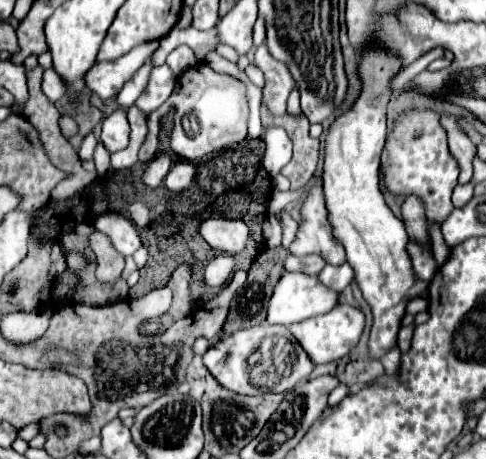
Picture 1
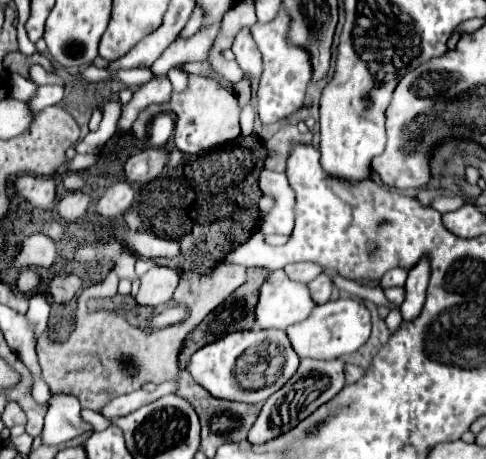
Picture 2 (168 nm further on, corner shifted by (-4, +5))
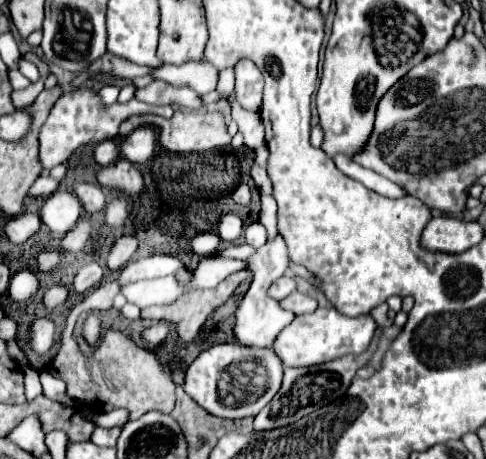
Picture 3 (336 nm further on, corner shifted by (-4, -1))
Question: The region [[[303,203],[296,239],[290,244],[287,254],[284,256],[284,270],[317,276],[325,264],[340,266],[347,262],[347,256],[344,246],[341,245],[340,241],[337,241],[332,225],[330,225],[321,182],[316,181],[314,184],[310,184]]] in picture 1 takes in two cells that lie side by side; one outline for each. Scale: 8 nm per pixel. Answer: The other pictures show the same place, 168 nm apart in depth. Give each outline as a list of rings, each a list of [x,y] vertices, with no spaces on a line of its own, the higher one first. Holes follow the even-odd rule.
[[[321,182],[310,184],[303,203],[296,239],[288,247],[287,254],[297,257],[314,254],[332,266],[346,263],[345,248],[340,241],[337,241],[329,222]]]
[[[308,255],[304,257],[284,256],[284,270],[286,272],[301,272],[312,276],[317,276],[322,271],[326,261],[317,255]]]

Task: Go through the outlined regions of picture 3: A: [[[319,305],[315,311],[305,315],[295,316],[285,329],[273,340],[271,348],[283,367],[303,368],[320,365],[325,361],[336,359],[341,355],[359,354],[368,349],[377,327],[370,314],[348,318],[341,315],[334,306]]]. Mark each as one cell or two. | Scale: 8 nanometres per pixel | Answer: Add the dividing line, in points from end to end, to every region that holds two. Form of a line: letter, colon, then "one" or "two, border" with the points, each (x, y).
A: one

